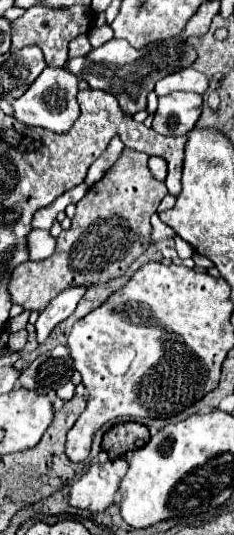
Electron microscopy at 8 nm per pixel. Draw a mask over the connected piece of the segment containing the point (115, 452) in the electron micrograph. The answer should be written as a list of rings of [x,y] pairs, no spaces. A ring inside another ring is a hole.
[[[115,424],[109,432],[105,432],[103,436],[103,444],[101,448],[109,454],[109,460],[117,460],[121,456],[125,456],[129,450],[135,450],[133,440],[127,442],[127,424]]]

